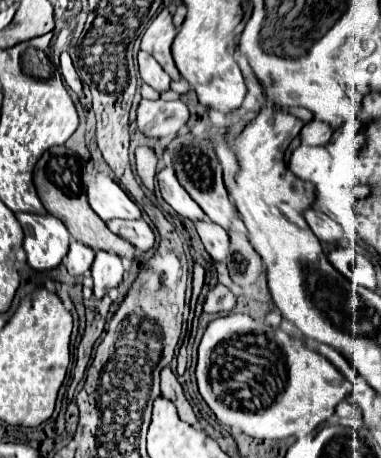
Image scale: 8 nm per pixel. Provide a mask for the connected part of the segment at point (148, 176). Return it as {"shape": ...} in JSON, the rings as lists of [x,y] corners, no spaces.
{"shape":[[[138,148],[136,150],[136,168],[138,168],[138,176],[142,178],[144,186],[148,190],[154,190],[154,176],[156,176],[156,164],[158,164],[158,158],[156,158],[156,152],[152,148]]]}

